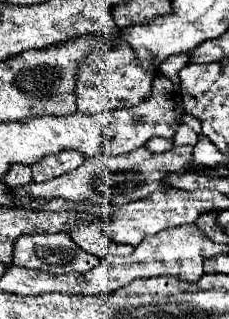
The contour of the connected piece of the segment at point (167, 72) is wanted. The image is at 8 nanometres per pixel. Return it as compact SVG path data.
M186 54L170 56L170 58L166 58L160 64L160 74L164 74L168 80L172 80L174 84L178 84L178 72L180 72L182 66L186 66L186 62L188 62L188 56Z

